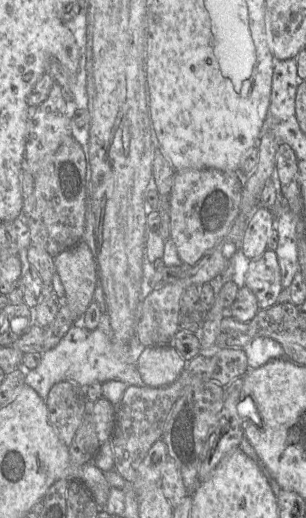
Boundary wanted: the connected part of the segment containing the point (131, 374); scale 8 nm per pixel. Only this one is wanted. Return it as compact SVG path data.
M75 323L55 347L43 352L40 364L25 376L25 383L43 400L47 399L51 387L60 381L70 381L85 388L93 382L110 380L119 380L128 386L146 386L136 364L121 361L116 356L113 342L103 331L99 328L89 331L80 323Z

